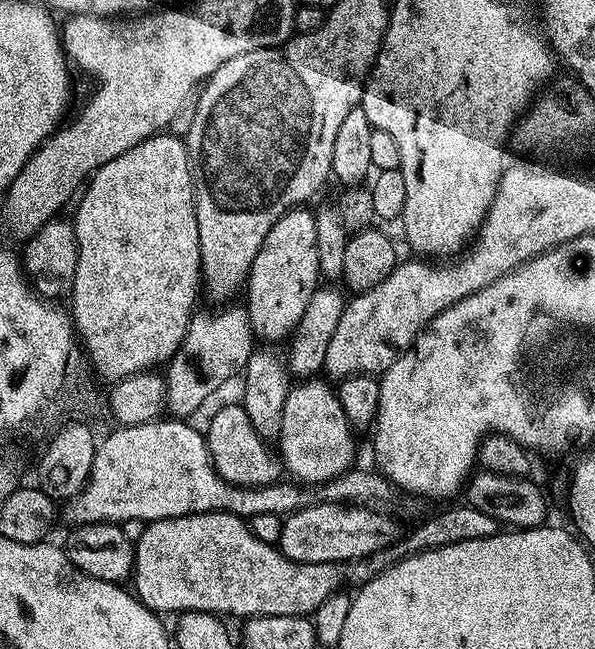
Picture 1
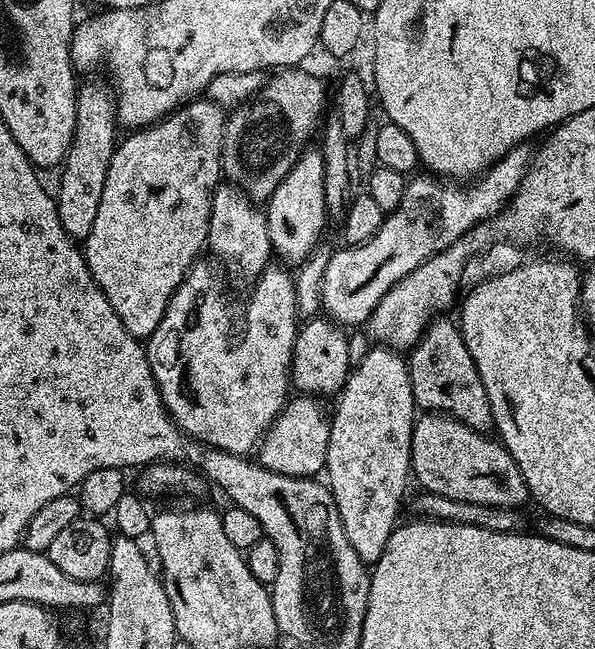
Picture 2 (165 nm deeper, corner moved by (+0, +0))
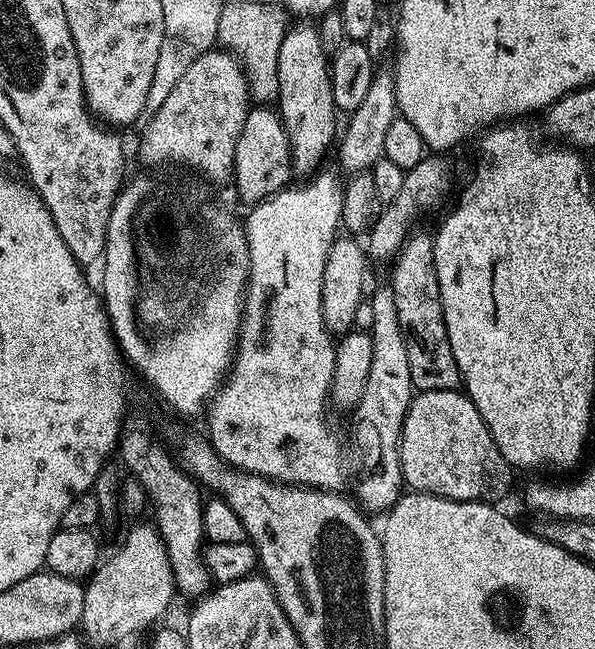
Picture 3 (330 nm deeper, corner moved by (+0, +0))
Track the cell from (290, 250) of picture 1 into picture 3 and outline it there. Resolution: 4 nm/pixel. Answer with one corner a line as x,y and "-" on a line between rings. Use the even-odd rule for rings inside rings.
308,22
297,24
300,24
297,28
287,29
278,55
278,111
292,147
293,169
312,174
323,165
320,163
328,147
332,148
337,139
338,109
332,93
330,58
322,50
319,31

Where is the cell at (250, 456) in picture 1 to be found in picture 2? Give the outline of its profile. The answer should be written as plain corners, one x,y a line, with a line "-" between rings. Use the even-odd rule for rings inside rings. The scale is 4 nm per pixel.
296,394
285,403
276,421
258,445
258,463
274,474
294,478
316,478
325,471
326,450
330,442
330,416
319,399
311,394

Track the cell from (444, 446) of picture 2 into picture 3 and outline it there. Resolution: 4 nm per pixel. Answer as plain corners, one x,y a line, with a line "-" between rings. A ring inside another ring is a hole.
460,390
416,392
400,434
400,473
413,492
462,502
500,502
512,488
514,469
498,450
482,414

